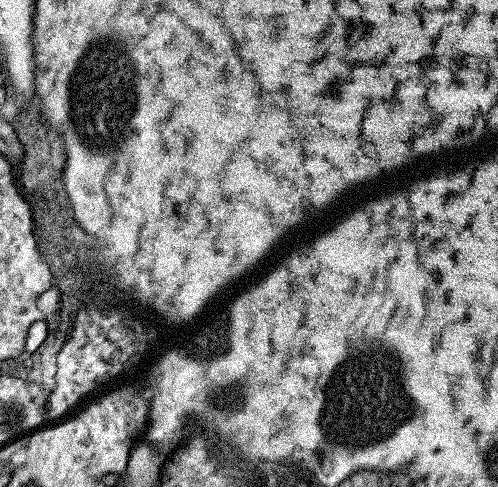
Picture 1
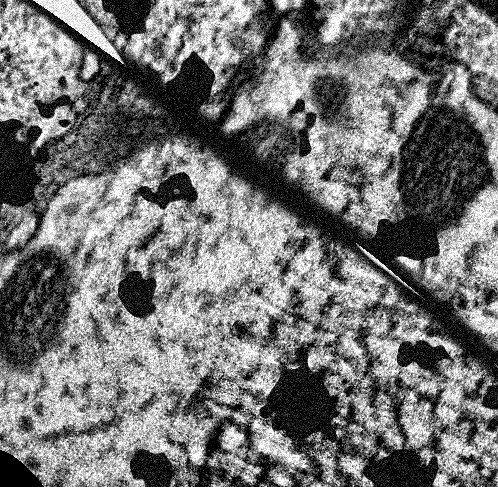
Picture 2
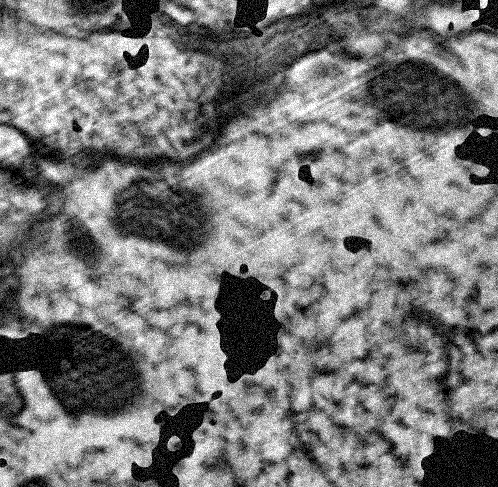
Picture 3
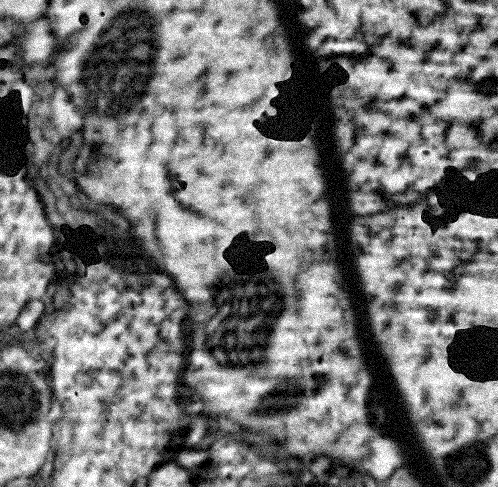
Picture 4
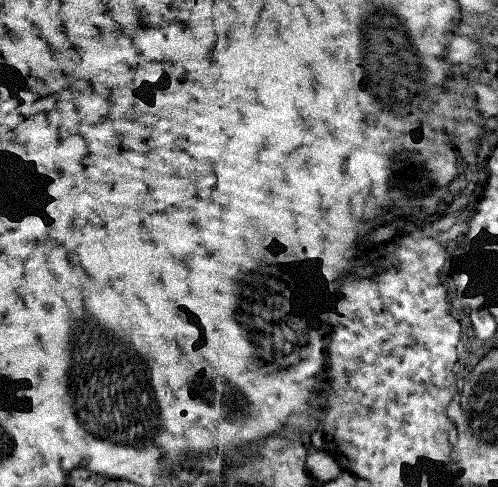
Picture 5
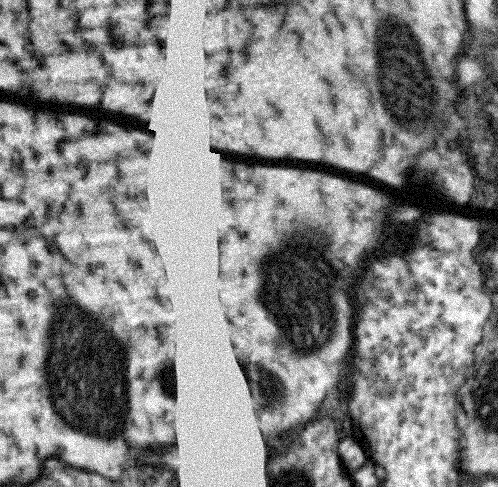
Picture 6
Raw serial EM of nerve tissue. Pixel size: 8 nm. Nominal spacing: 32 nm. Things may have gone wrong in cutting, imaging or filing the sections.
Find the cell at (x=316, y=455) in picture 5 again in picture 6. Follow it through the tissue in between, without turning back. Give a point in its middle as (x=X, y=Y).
(x=351, y=457)

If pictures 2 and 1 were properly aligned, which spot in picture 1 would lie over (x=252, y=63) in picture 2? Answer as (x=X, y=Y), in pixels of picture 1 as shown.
(x=147, y=388)

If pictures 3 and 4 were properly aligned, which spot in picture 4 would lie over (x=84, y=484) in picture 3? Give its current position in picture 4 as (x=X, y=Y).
(x=459, y=418)

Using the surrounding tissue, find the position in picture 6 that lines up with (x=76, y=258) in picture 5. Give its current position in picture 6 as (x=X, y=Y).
(x=56, y=246)

